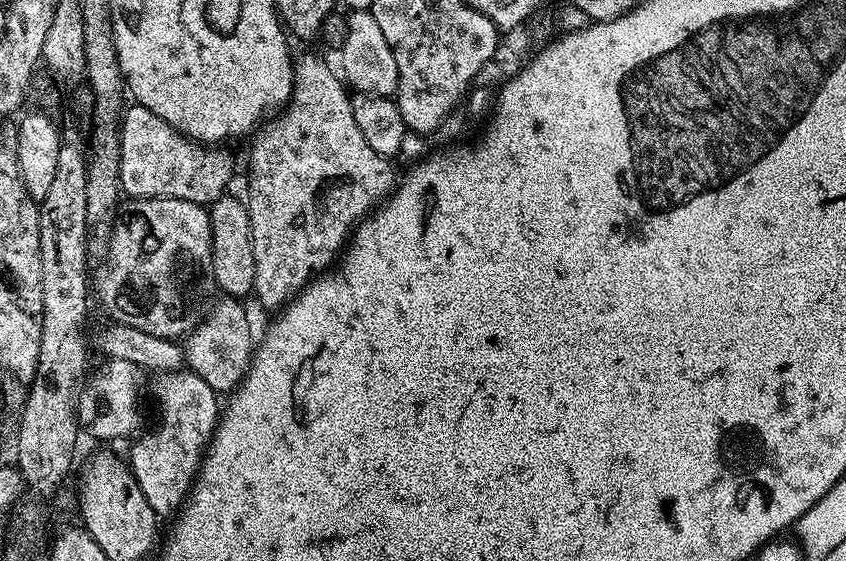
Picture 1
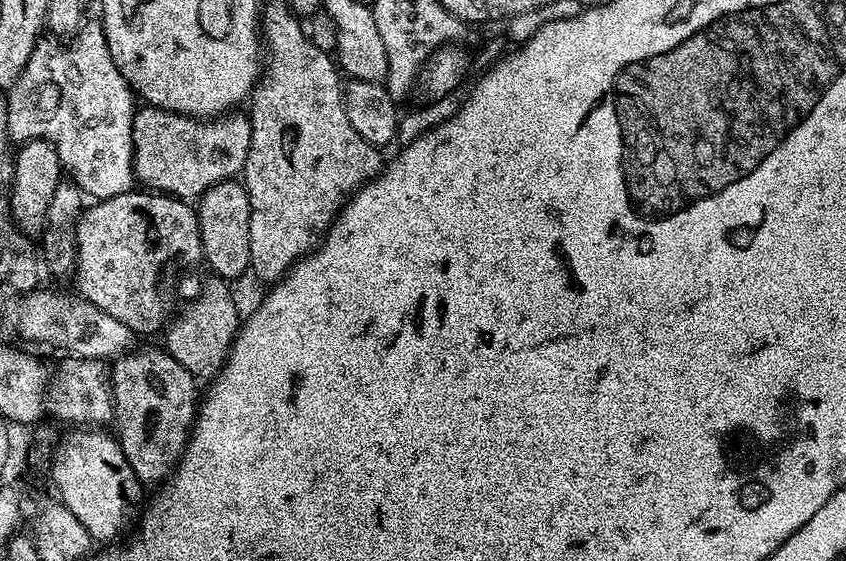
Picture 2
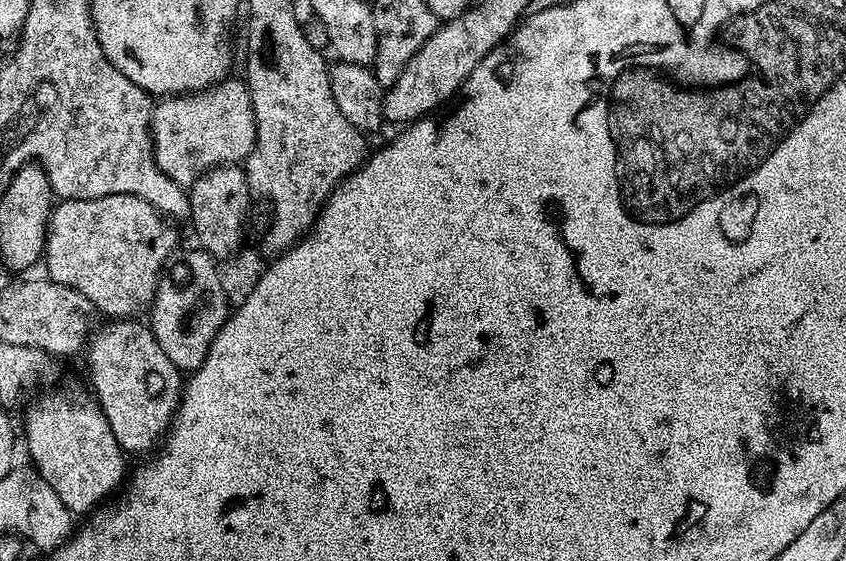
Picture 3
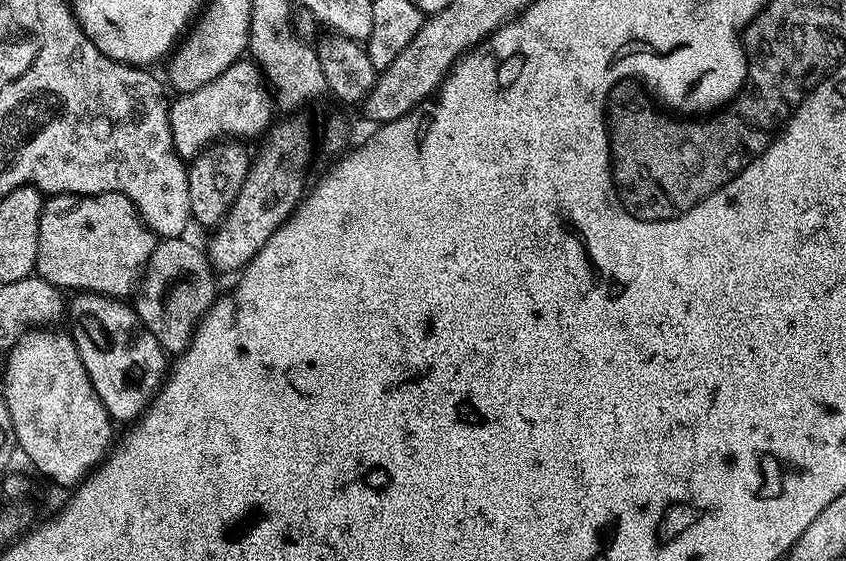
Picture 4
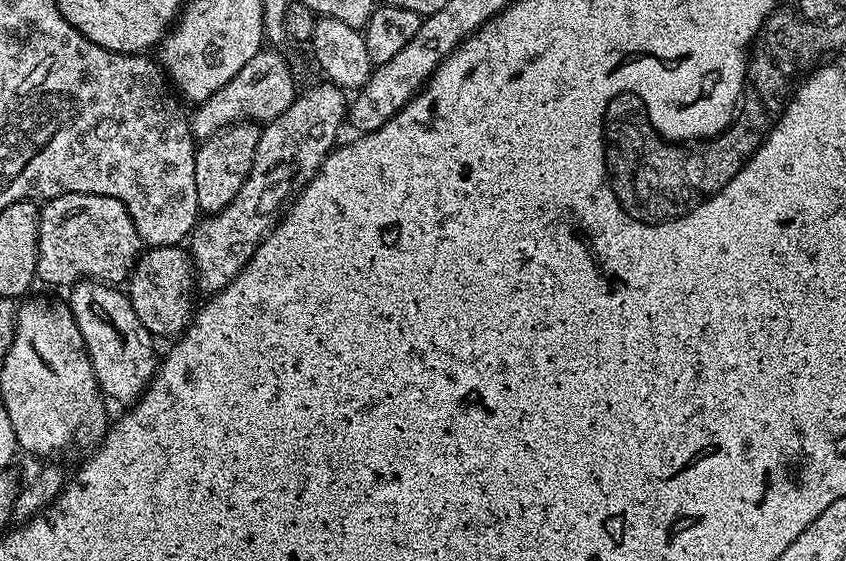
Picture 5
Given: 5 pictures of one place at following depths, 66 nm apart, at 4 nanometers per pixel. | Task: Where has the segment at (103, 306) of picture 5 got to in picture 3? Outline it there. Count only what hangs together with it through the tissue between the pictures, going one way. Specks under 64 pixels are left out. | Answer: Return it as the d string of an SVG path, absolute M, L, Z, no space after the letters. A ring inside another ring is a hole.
M112 318L104 323L108 324L102 325L101 328L99 325L91 333L86 345L88 372L92 375L91 391L94 393L96 403L100 405L110 422L110 430L114 430L114 438L118 438L120 449L125 454L148 451L151 453L172 427L172 417L175 416L176 408L180 404L182 372L166 358L165 351L159 346L158 339L147 323L136 318L130 320Z

